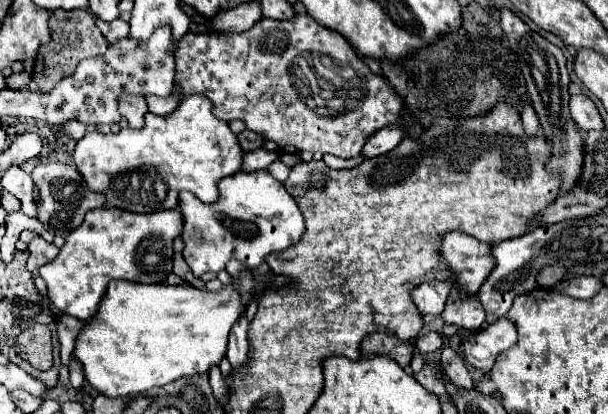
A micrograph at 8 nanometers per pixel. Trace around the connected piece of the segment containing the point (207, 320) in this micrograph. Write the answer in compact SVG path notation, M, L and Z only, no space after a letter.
M231 260L231 262L227 264L227 272L233 276L233 280L235 280L235 278L241 280L241 288L239 288L239 290L235 288L233 282L227 284L227 286L225 286L223 290L219 290L219 292L205 292L205 290L199 290L199 288L195 288L195 286L191 286L191 284L185 284L185 286L169 286L169 284L133 284L133 282L127 282L127 280L111 280L105 296L103 296L101 302L99 302L97 314L83 326L81 334L79 334L77 340L75 340L75 348L73 348L73 356L75 356L75 360L83 366L83 376L85 376L85 380L91 384L91 388L95 388L99 394L103 394L103 396L107 396L107 398L125 398L125 396L133 396L133 394L147 392L147 390L153 388L153 386L165 386L165 384L171 384L171 382L175 382L175 380L179 380L179 378L203 374L203 372L207 372L213 364L219 364L219 360L221 360L221 358L225 356L225 352L227 352L229 330L231 330L231 326L239 320L241 310L249 304L251 294L253 294L253 292L263 292L263 288L269 288L269 286L279 288L279 286L285 286L285 284L287 284L287 280L281 278L281 276L253 278L253 274L251 274L241 262L237 262L237 260Z

